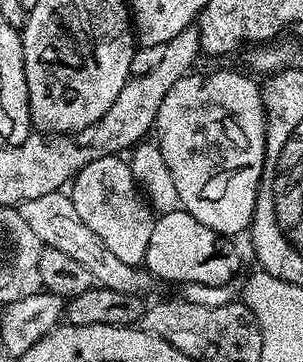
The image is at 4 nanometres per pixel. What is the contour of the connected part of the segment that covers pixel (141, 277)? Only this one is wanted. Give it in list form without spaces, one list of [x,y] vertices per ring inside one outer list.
[[[61,190],[54,194],[42,194],[42,198],[30,198],[19,205],[19,212],[27,225],[34,230],[34,234],[41,240],[43,247],[62,250],[62,254],[70,254],[70,258],[82,262],[86,270],[90,270],[93,281],[101,288],[119,290],[122,294],[134,294],[147,297],[148,291],[154,285],[154,277],[143,266],[127,265],[117,258],[111,250],[103,244],[102,238],[94,234],[86,223],[78,216],[71,195]]]

